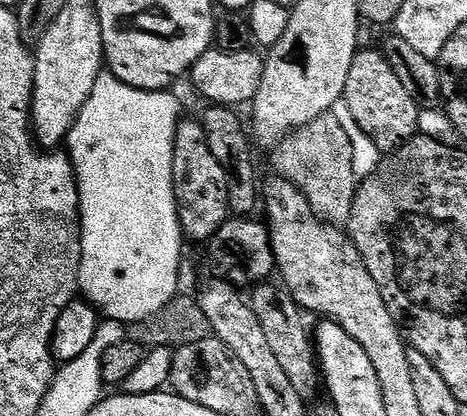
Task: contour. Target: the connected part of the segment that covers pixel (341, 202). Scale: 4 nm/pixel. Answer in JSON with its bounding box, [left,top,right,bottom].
[274,114,357,227]

